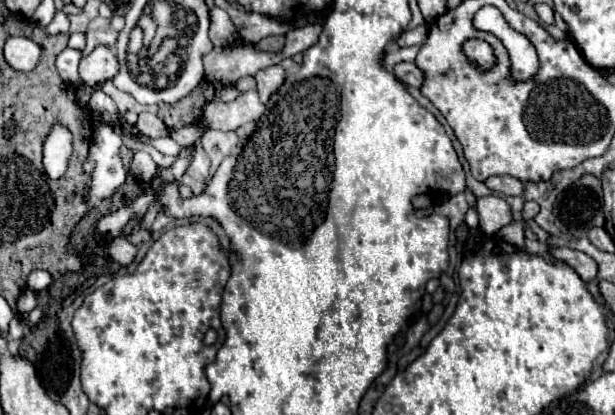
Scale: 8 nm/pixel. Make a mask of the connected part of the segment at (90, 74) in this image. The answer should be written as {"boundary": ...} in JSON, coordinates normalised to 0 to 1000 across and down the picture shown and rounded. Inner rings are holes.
{"boundary":[[[158,111],[145,135],[135,135],[128,154],[128,183],[135,202],[158,207],[180,193],[193,173],[193,149],[184,120],[174,111]]]}

